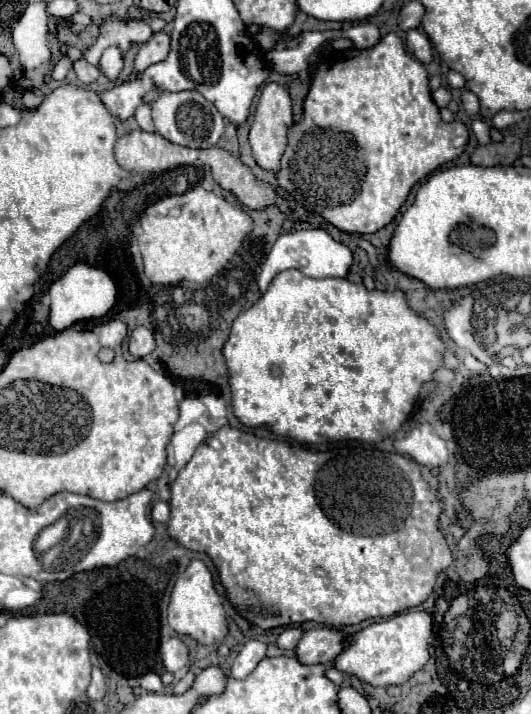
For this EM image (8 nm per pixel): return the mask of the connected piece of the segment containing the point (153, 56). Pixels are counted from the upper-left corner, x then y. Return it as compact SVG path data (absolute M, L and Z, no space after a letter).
M156 32L152 36L152 40L148 40L142 46L138 46L136 64L134 64L134 76L140 76L140 72L144 72L148 66L166 60L168 50L170 50L170 36L164 34L164 32Z

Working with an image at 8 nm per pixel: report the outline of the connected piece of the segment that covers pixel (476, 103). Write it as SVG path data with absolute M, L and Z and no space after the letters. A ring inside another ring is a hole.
M464 90L464 92L462 92L462 105L468 114L478 116L478 110L480 110L480 100L478 100L472 92L468 92L468 90Z

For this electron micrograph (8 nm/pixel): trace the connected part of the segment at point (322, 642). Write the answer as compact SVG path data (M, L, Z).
M316 628L302 634L296 646L296 660L300 664L330 664L344 648L348 638L332 628Z

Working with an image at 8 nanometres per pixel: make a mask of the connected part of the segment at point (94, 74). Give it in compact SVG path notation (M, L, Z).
M76 60L76 62L74 62L74 72L78 74L80 82L84 82L84 84L92 84L92 82L96 82L98 76L100 76L98 68L92 66L92 64L88 64L86 60Z

